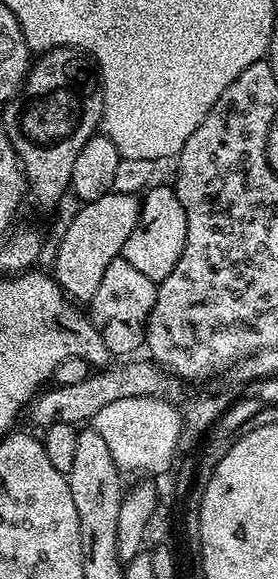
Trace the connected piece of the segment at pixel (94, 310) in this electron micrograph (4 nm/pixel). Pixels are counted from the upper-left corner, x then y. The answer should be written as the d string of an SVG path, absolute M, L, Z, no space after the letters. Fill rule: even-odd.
M117 255L111 262L111 266L107 266L107 271L103 273L103 278L99 281L99 290L95 290L93 299L87 304L88 315L99 330L110 354L114 357L121 356L117 358L129 358L136 353L133 351L137 347L140 349L144 345L145 328L149 325L149 315L156 301L157 284L151 278L147 278L147 274L135 270L135 266L131 266L131 262L127 262L124 256Z

